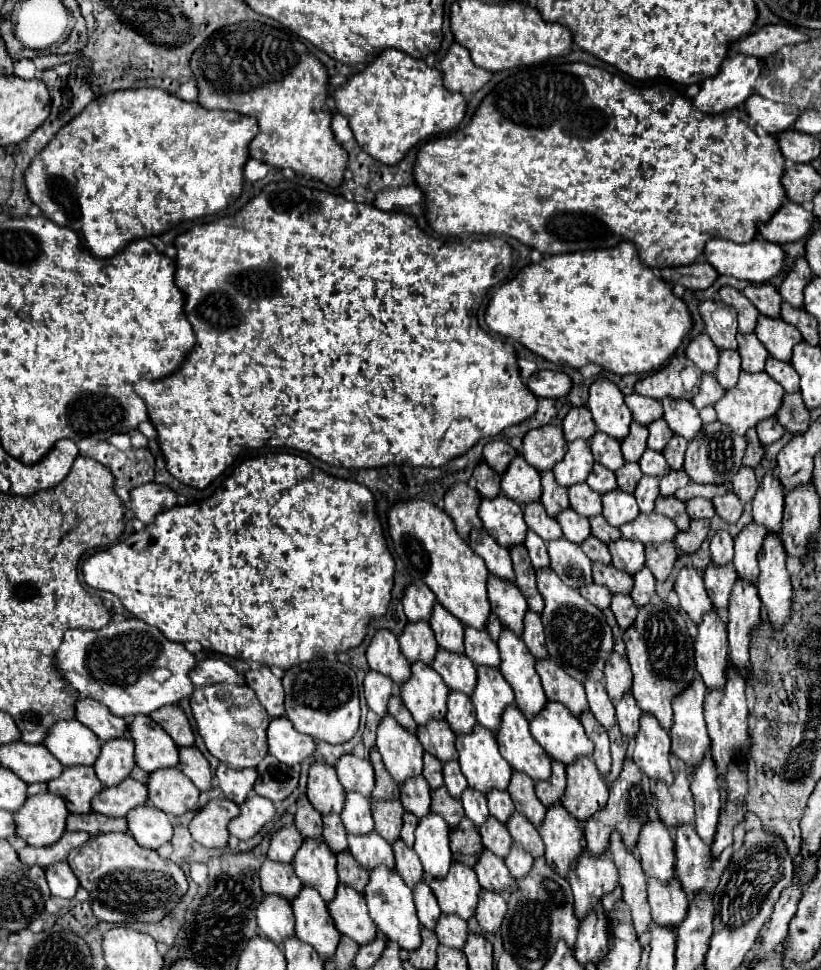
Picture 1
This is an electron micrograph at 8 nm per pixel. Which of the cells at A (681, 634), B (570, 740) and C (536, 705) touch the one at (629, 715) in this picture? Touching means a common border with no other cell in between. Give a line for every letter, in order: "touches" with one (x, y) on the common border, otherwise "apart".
A: touches (636, 702)
B: apart
C: apart

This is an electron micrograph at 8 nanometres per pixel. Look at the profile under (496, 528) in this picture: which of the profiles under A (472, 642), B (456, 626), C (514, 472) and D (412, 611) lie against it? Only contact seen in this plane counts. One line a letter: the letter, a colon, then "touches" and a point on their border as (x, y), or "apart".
A: apart
B: apart
C: touches (512, 499)
D: apart

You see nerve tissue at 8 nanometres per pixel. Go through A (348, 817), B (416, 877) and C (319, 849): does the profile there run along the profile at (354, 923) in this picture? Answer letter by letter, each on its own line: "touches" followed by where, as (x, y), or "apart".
A: apart
B: apart
C: touches (335, 894)

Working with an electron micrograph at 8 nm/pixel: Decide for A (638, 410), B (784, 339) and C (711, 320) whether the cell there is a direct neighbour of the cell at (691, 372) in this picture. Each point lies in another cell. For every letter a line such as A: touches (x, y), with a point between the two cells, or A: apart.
A: touches (647, 396)
B: apart
C: apart

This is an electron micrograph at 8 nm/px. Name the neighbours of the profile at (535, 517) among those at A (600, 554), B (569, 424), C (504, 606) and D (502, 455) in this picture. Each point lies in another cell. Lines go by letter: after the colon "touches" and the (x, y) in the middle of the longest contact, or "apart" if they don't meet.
A: apart
B: apart
C: apart
D: apart

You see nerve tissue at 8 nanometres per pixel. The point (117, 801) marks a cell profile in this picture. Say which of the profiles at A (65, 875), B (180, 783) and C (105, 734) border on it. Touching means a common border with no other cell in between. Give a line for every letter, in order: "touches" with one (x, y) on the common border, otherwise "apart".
A: apart
B: touches (147, 793)
C: apart

